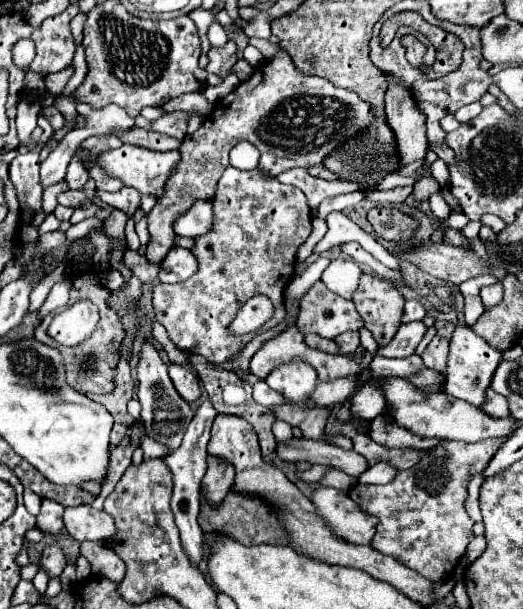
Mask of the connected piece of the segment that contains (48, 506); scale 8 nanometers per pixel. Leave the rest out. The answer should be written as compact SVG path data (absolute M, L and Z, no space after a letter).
M42 499L42 505L40 505L40 513L38 513L38 527L44 531L44 533L62 533L64 531L64 521L62 521L62 511L64 507L52 499Z

